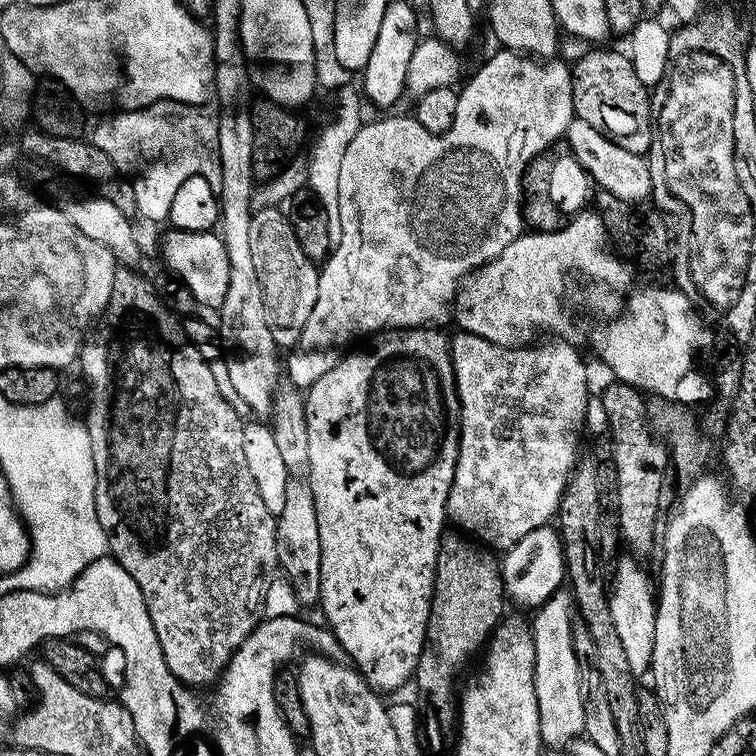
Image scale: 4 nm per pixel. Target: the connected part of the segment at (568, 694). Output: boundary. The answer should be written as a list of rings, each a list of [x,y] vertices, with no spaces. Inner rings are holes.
[[[567,591],[553,593],[541,604],[536,617],[531,617],[532,641],[536,665],[536,697],[540,710],[540,739],[545,745],[556,748],[559,744],[567,745],[584,731],[581,695],[578,694],[578,658],[575,656],[572,631],[574,621],[574,601]]]

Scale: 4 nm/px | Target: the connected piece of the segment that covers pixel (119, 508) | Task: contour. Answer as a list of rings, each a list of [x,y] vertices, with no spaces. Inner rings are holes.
[[[128,266],[117,267],[114,278],[114,290],[110,294],[110,302],[104,305],[100,333],[96,340],[85,339],[80,349],[78,369],[88,383],[88,416],[86,427],[94,470],[96,471],[96,513],[102,530],[108,536],[108,551],[111,559],[118,567],[126,570],[134,582],[138,582],[138,590],[142,590],[146,610],[150,614],[150,622],[154,622],[154,630],[158,634],[158,646],[162,646],[162,654],[166,658],[166,666],[170,666],[170,674],[180,679],[181,684],[197,686],[208,684],[220,679],[220,673],[228,667],[230,658],[242,646],[242,642],[256,629],[262,619],[264,595],[268,583],[278,572],[278,550],[276,549],[276,516],[262,502],[257,483],[246,464],[245,451],[242,448],[242,434],[245,421],[240,420],[229,397],[218,386],[210,364],[200,353],[200,349],[184,335],[181,321],[175,320],[160,305],[158,297],[142,277]]]

